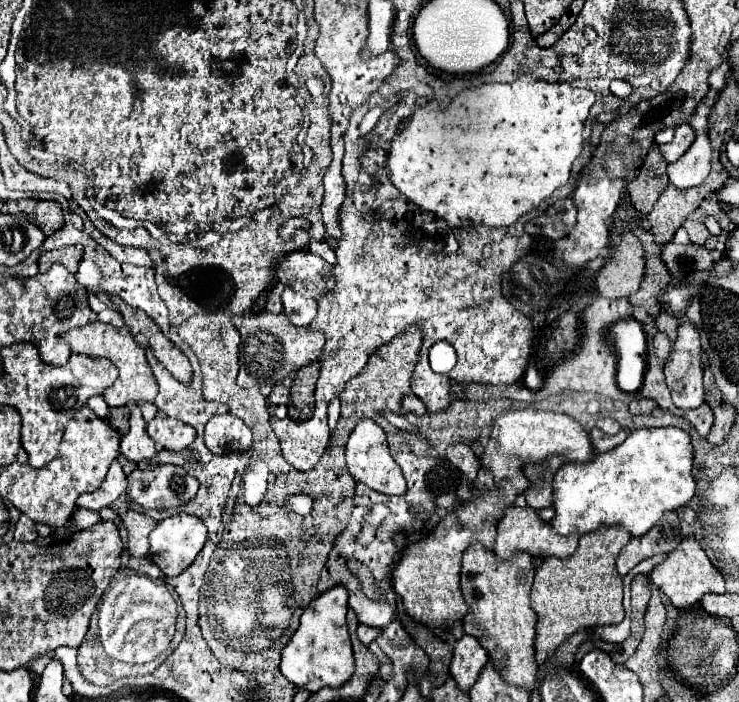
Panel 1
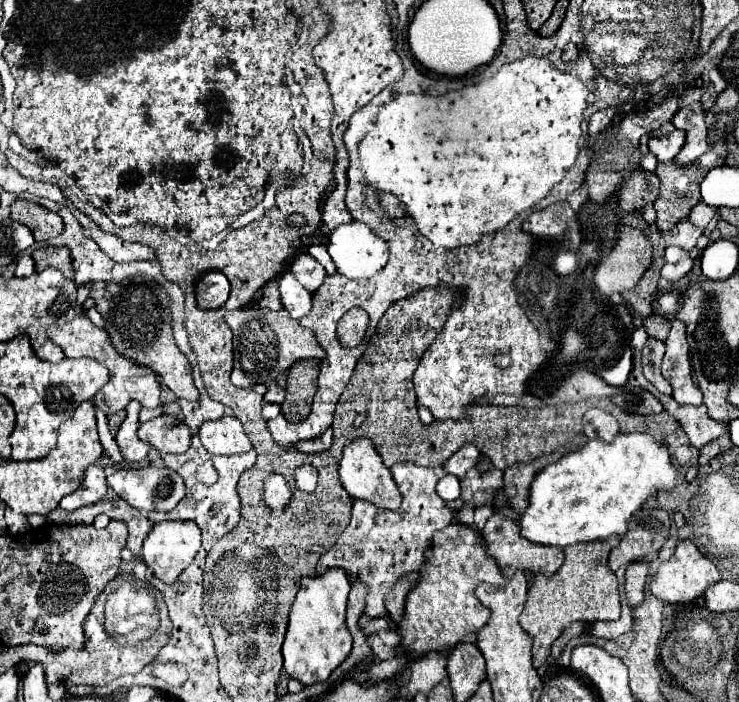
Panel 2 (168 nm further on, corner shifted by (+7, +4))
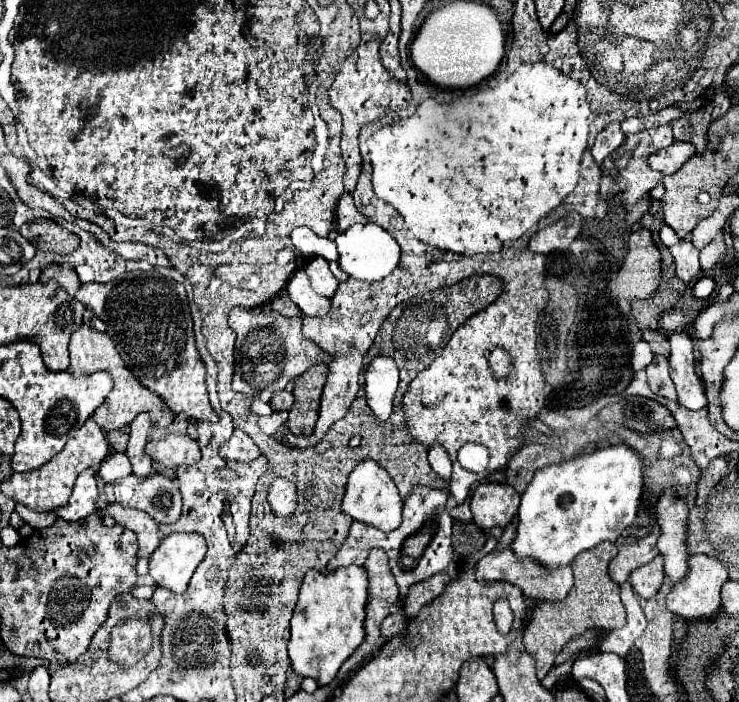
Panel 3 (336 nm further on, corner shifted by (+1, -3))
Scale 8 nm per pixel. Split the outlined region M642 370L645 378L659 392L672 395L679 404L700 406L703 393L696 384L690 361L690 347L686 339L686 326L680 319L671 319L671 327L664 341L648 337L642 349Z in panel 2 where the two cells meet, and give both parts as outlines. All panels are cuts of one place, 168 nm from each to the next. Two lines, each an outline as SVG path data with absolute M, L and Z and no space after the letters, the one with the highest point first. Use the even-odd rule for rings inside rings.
M671 319L662 375L672 386L672 397L679 404L700 406L703 393L696 384L690 361L690 347L686 339L686 326L680 319Z
M648 337L642 349L642 370L645 378L655 386L659 392L672 395L672 386L662 375L662 361L666 346L664 341Z

